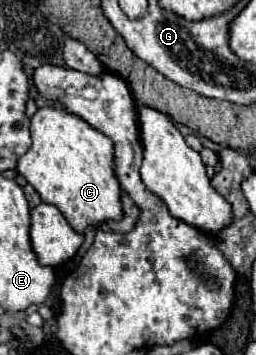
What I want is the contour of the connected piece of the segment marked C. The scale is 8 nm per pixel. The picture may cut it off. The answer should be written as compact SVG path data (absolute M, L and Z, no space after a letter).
M50 106L40 108L32 116L30 134L32 146L18 160L16 170L36 188L42 202L56 206L76 232L84 232L90 224L96 226L104 220L118 220L122 216L122 190L112 170L114 146L110 138L94 130L80 116Z

